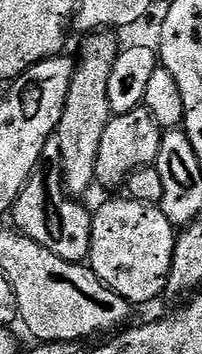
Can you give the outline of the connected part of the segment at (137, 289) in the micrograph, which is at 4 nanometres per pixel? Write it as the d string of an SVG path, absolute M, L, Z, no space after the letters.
M121 196L113 202L104 202L92 214L92 247L87 256L90 268L118 296L125 298L128 303L152 302L159 294L163 295L168 289L168 273L170 260L174 256L177 227L166 220L159 205L151 206L136 202L133 198Z

